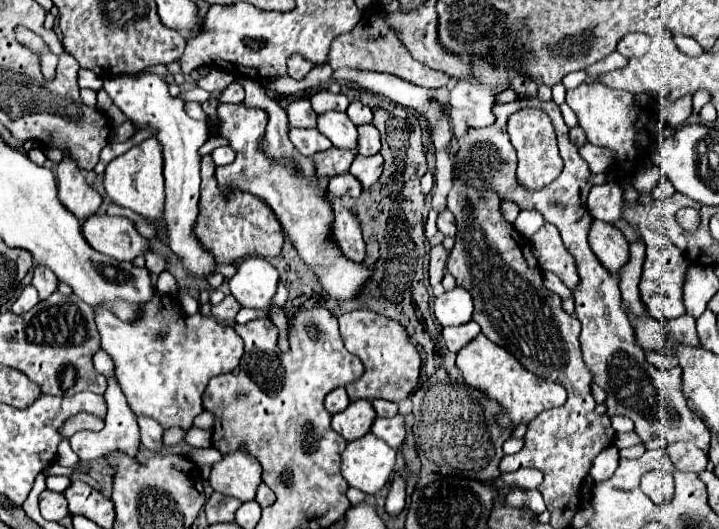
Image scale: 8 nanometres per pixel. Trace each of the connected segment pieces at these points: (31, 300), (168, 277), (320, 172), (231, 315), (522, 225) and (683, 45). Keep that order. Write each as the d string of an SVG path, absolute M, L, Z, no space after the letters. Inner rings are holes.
M27 285L27 287L23 289L23 293L19 295L19 299L13 303L11 311L13 311L15 315L23 315L23 313L27 313L31 307L35 307L37 303L39 303L39 295L37 295L35 287L33 287L33 285Z
M168 270L159 275L155 287L162 295L173 295L178 291L178 283Z
M331 147L327 151L315 153L315 173L317 177L335 177L335 175L343 175L349 173L349 167L355 159L355 151L349 149L339 149L339 147Z
M225 297L223 303L219 303L219 305L213 307L213 315L215 315L215 319L219 319L219 321L223 321L223 323L233 323L235 317L237 317L237 313L239 313L239 309L241 309L241 307L239 307L237 299Z
M535 209L521 210L513 223L513 227L523 235L523 237L533 237L541 227L545 225L543 215L539 215L539 211Z
M673 34L673 40L677 47L689 56L698 56L703 53L703 48L691 37Z

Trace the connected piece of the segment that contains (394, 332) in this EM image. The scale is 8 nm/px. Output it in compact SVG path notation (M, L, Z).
M357 309L357 311L343 313L341 317L337 317L337 321L339 321L339 331L341 331L347 351L357 355L367 369L357 381L347 385L347 395L351 401L387 399L387 401L397 403L401 399L407 399L417 389L421 353L411 343L411 339L407 339L407 331L403 331L399 323L369 309Z

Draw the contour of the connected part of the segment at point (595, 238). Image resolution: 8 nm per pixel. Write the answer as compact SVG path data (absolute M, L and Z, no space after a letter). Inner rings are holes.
M593 221L589 227L589 245L595 251L597 259L607 267L609 273L617 275L619 267L629 257L629 243L625 235L611 223Z

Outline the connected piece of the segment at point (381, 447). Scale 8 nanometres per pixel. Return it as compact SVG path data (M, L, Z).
M367 433L365 437L347 443L341 457L341 471L351 487L375 495L389 481L395 467L395 457L395 449L373 433Z

